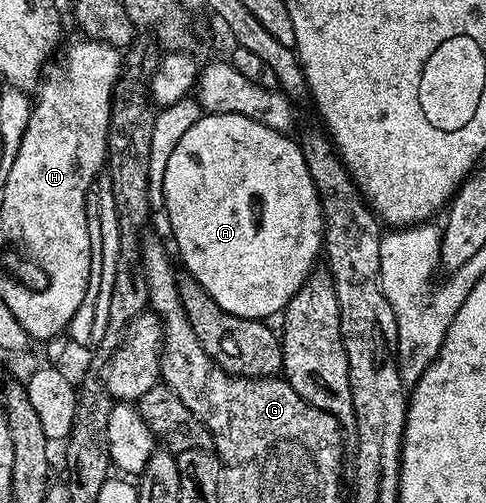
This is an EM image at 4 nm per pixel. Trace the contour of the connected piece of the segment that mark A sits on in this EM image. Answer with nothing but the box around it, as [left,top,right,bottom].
[159,114,325,319]

